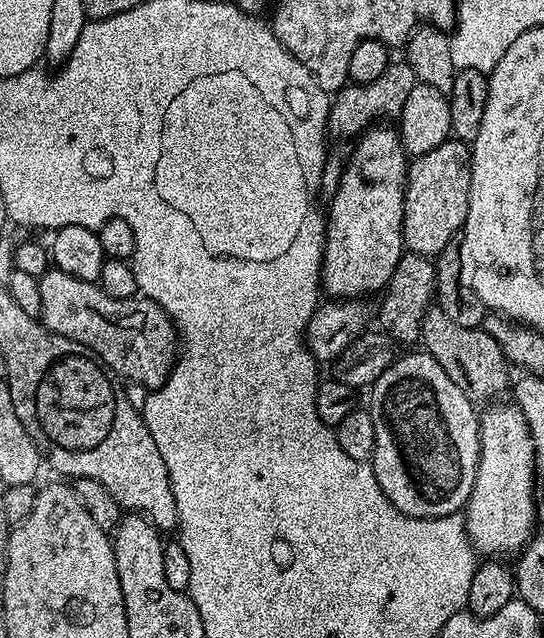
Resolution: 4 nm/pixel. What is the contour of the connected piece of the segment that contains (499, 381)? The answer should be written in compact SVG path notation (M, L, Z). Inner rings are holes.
M432 306L427 309L421 322L419 340L427 355L435 359L437 366L441 366L441 370L445 370L445 374L449 374L449 378L453 378L456 386L461 386L463 393L472 402L480 402L479 400L491 402L502 397L499 395L506 388L508 391L507 368L509 369L509 361L507 355L488 334L486 327L457 326L457 322L453 322L453 318L449 318L449 314L445 314L443 308Z

